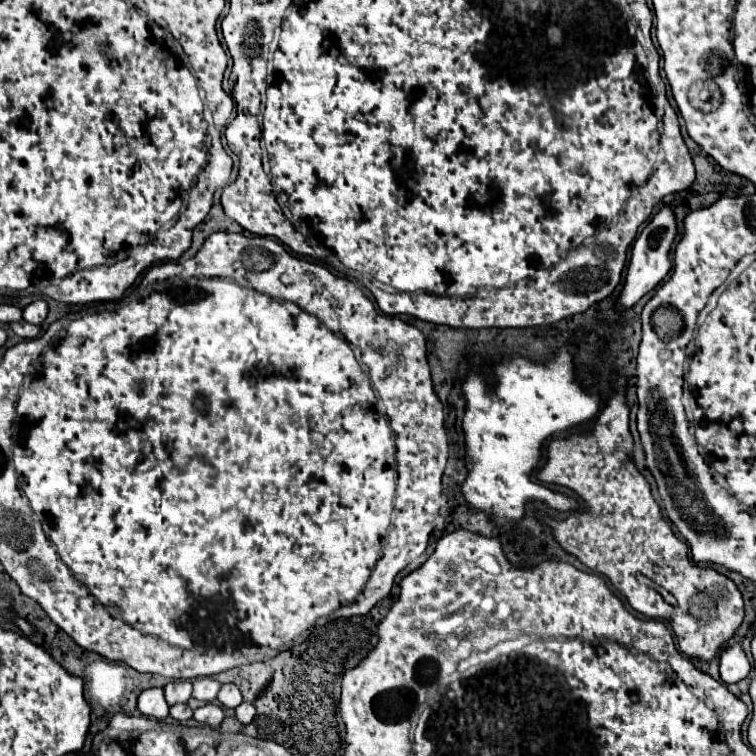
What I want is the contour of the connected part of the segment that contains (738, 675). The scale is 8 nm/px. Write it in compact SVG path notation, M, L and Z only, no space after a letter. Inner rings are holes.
M731 644L721 652L719 672L721 672L721 680L725 684L735 684L751 672L751 664L749 664L741 644Z

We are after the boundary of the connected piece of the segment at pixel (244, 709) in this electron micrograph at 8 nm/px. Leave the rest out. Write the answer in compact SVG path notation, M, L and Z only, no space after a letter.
M243 702L237 706L235 710L235 716L241 724L249 724L253 718L255 718L255 706L251 702Z

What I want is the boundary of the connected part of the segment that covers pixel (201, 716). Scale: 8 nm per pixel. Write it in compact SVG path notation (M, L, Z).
M205 704L205 706L201 706L201 708L195 710L193 720L199 722L199 724L217 728L217 726L225 720L225 712L223 712L223 708L217 706L217 704Z

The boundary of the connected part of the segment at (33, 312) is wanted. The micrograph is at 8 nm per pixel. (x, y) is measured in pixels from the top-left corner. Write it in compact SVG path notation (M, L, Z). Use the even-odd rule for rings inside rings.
M35 300L23 310L23 320L31 324L41 324L47 318L47 304L45 300Z

